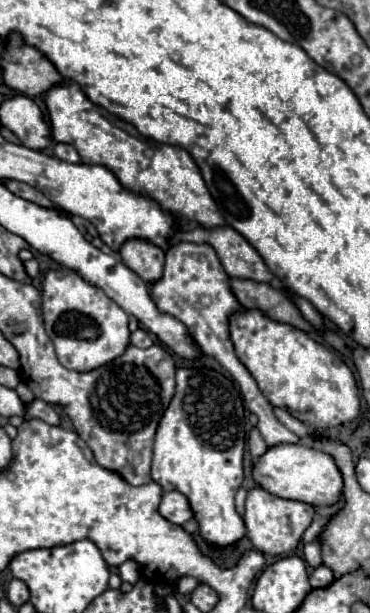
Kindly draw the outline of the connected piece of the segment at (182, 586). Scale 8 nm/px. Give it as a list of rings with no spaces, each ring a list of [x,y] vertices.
[[[181,577],[181,579],[177,581],[177,591],[179,591],[181,595],[191,595],[197,585],[199,585],[199,581],[197,581],[195,577]]]

